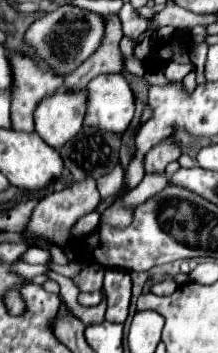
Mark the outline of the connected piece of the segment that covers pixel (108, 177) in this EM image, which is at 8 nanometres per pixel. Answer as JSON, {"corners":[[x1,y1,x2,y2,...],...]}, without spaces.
{"corners":[[119,164,119,166,115,166,115,170,113,170,111,174,105,174,103,178,97,180,97,188,99,188,99,192,101,192,103,198,107,198,109,194,115,194,115,192,121,188,123,174,125,174,125,170,123,170,123,166]]}

